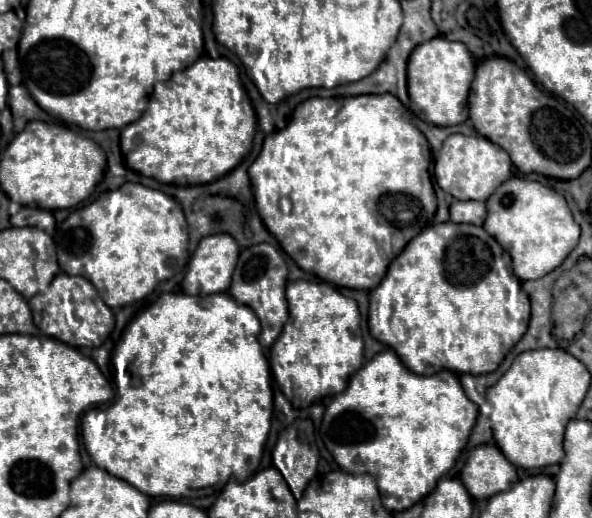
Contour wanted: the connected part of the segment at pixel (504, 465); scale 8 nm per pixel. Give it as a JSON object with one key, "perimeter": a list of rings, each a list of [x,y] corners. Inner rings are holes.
{"perimeter":[[[480,444],[470,454],[460,472],[460,480],[472,498],[484,500],[492,494],[510,490],[518,480],[516,466],[500,454],[500,448],[494,444]]]}

